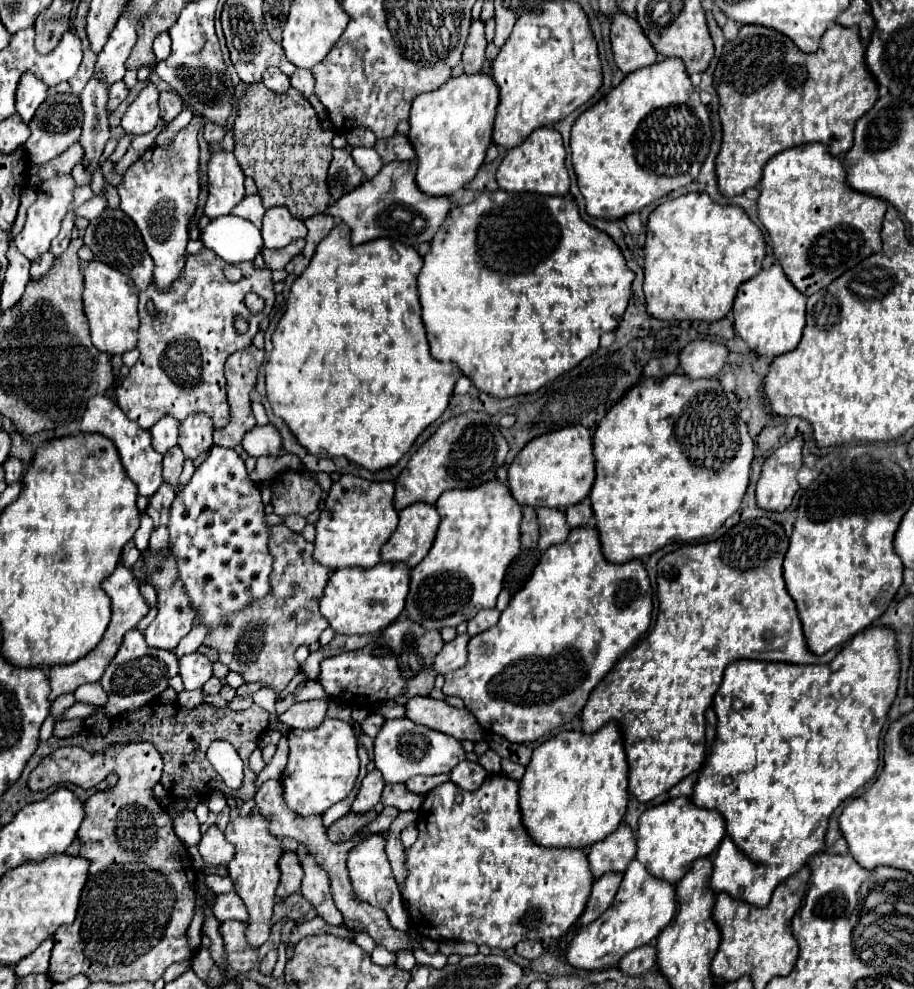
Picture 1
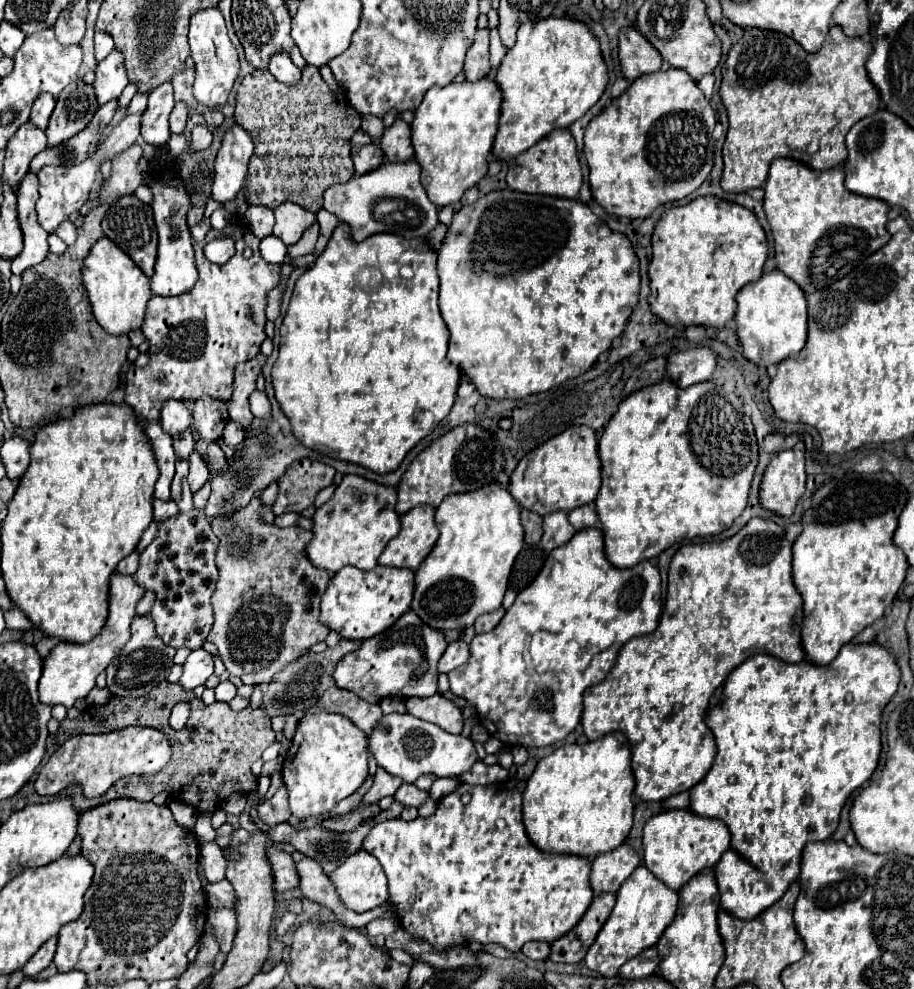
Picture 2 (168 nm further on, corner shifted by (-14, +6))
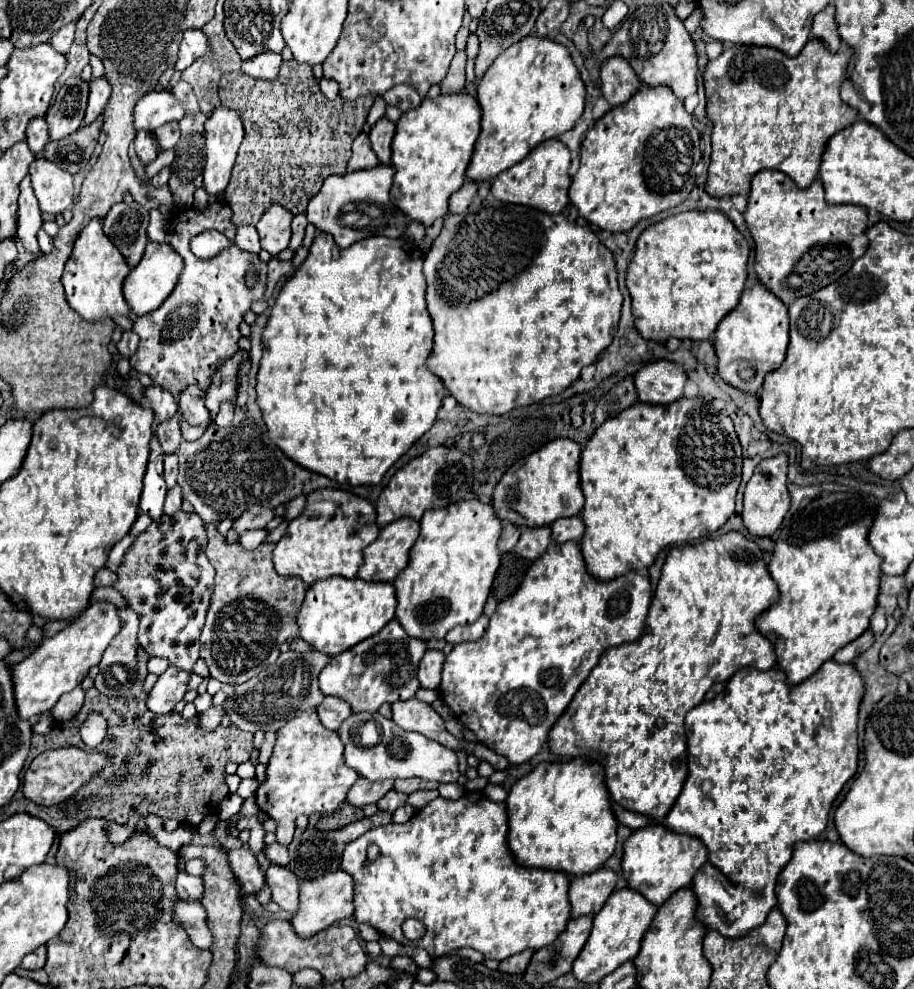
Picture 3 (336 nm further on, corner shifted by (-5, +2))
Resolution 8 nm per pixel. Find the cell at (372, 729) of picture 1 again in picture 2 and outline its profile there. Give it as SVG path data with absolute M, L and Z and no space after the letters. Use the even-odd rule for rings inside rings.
M336 686L326 690L322 694L322 698L310 708L310 712L316 712L318 708L326 708L328 712L336 712L336 714L342 714L342 716L354 720L354 724L360 730L364 730L366 734L372 732L374 724L382 716L382 710L380 710L378 704L368 704L366 700L362 700L354 692L342 690L342 688L336 688Z

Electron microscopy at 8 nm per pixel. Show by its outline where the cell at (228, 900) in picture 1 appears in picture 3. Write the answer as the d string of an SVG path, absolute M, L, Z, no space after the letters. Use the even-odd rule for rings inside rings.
M181 872L177 876L177 896L181 900L199 902L203 898L203 892L205 892L205 886L199 876L191 876L187 872Z

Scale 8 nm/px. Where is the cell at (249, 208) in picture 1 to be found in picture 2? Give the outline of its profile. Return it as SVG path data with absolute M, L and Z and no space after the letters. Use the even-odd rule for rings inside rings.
M250 206L244 214L244 222L248 224L248 228L258 236L270 236L272 234L272 226L274 226L274 212L270 208L260 208L260 206Z

